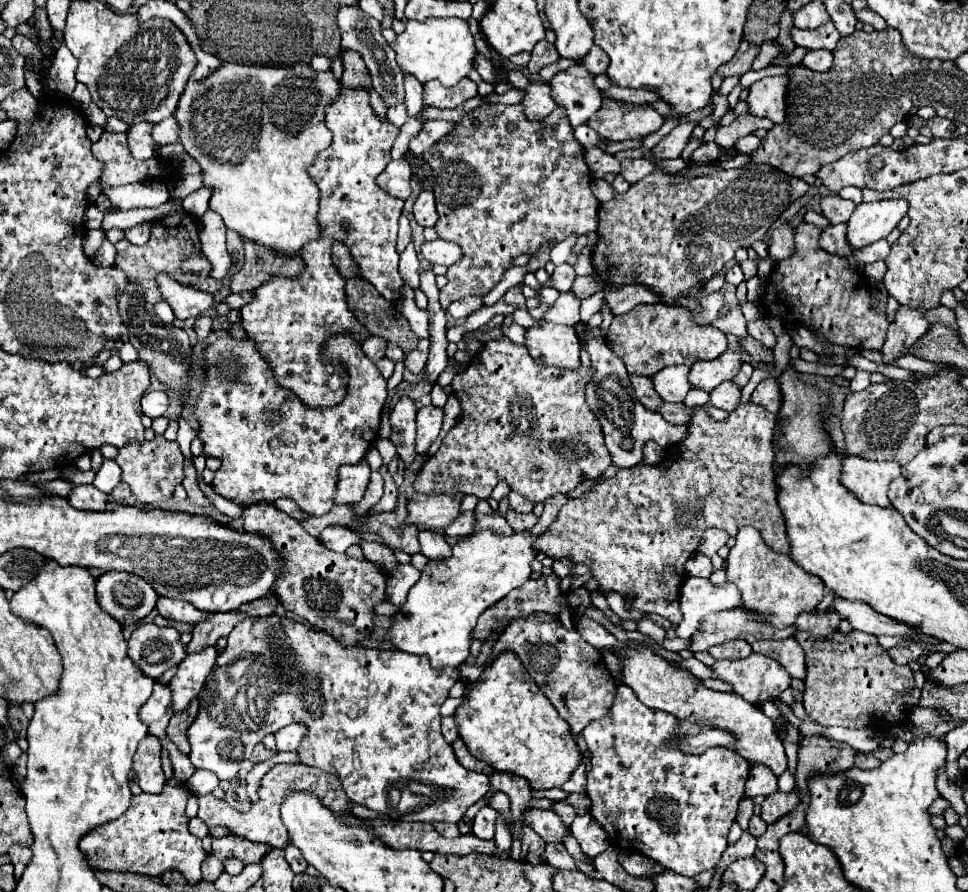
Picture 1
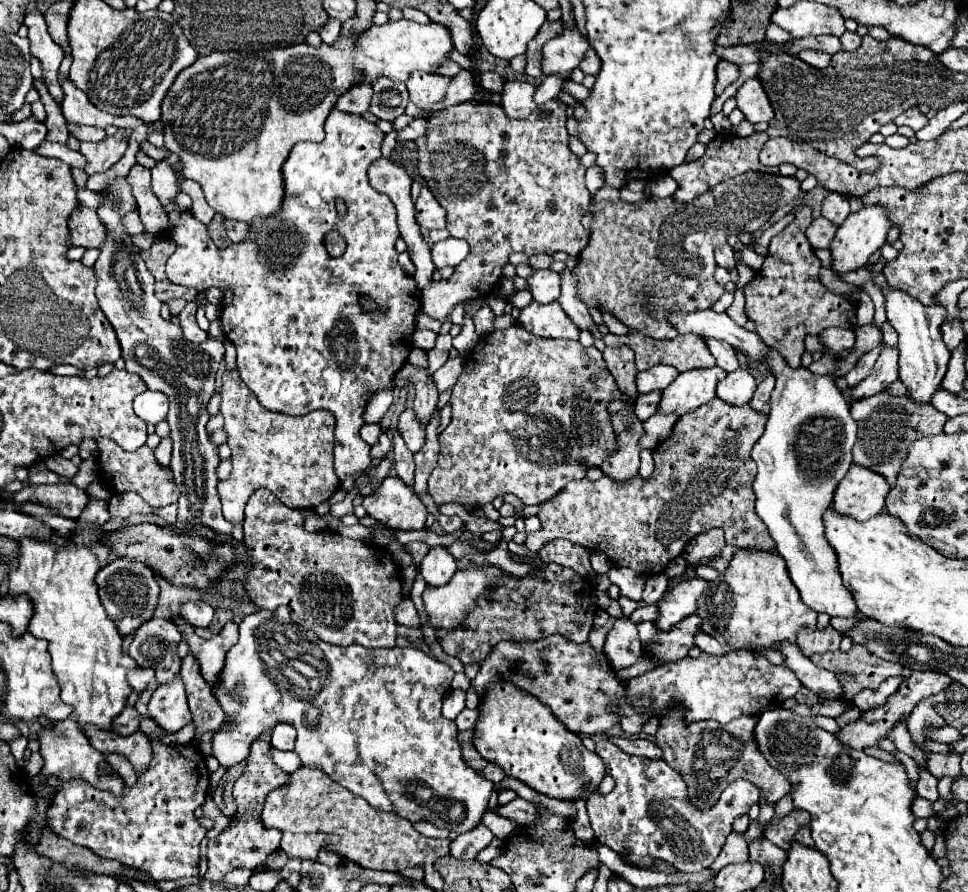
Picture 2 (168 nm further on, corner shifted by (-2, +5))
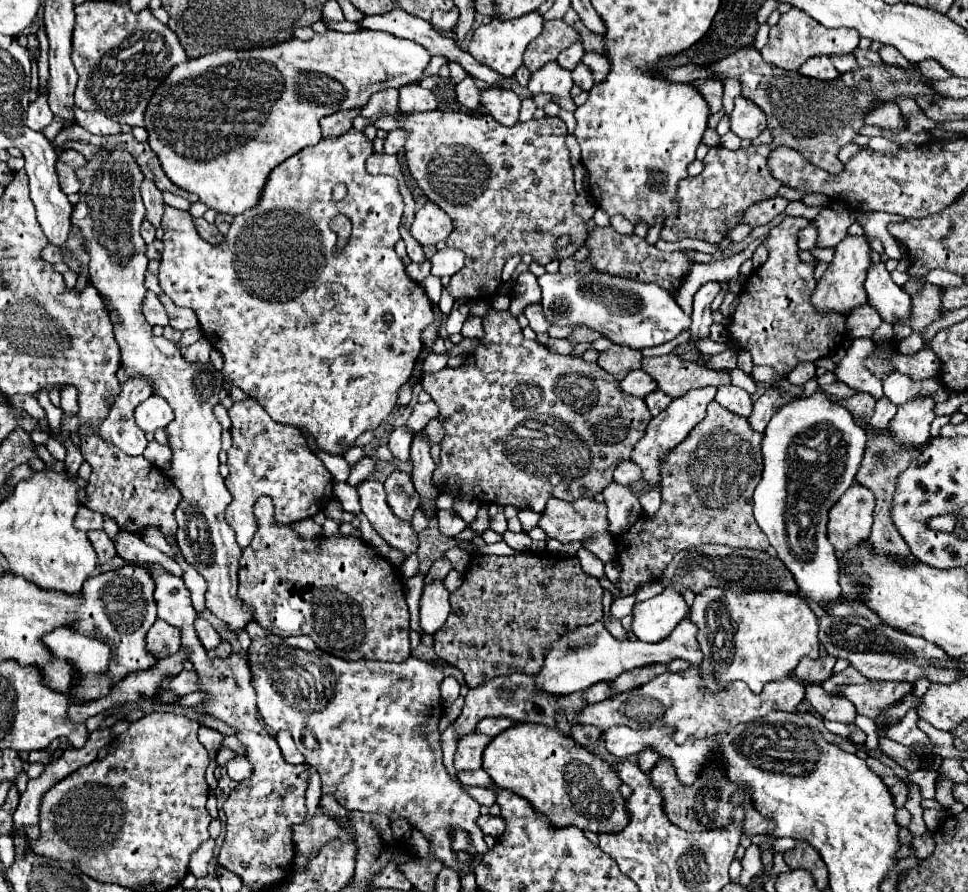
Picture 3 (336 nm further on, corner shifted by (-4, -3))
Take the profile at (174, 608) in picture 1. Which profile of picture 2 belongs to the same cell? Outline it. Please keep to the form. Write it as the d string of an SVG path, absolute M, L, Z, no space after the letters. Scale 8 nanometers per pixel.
M189 601L181 607L181 617L185 617L193 627L209 627L213 619L213 607L205 601Z

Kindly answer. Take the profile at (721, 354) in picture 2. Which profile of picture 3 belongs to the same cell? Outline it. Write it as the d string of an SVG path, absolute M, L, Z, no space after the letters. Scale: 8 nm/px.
M711 281L711 283L705 283L693 297L693 329L691 329L691 339L689 343L691 345L697 345L697 341L701 339L707 339L707 333L709 333L709 325L713 323L713 317L711 317L711 301L719 295L721 291L721 285L717 281Z

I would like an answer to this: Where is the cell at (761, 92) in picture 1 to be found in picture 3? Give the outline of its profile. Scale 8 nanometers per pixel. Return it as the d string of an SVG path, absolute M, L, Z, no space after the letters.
M743 95L735 97L735 109L731 113L731 131L741 139L755 139L767 127L767 117L753 101Z

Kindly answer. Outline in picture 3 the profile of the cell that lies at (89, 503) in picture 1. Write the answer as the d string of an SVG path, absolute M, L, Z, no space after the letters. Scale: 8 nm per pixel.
M97 529L97 531L89 531L87 537L91 539L93 543L93 549L97 551L97 563L107 563L113 555L115 555L115 545L113 541L109 539L109 535L103 531L103 529Z

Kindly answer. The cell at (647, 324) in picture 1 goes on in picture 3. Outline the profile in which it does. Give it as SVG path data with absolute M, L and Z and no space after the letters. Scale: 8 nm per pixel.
M675 353L663 357L643 357L643 371L649 373L659 389L669 397L681 397L695 387L731 385L729 373L707 369L699 363L689 363Z

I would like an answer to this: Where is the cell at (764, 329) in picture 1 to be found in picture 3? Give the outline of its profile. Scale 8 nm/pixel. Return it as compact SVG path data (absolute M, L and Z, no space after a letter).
M785 217L769 231L763 239L769 259L745 281L743 291L739 293L737 311L729 325L729 337L751 351L753 363L773 367L781 377L787 377L799 361L829 357L841 347L843 337L847 335L845 317L841 313L819 313L811 303L817 281L813 277L813 265L799 259L797 247L797 233L809 223L811 221L805 217Z

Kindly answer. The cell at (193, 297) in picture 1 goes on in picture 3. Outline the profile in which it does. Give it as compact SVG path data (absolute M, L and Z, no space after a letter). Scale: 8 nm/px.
M147 293L145 297L145 305L143 305L143 311L145 311L145 317L149 321L149 325L169 325L169 317L167 317L167 311L165 311L165 305L157 299L157 295L153 293Z

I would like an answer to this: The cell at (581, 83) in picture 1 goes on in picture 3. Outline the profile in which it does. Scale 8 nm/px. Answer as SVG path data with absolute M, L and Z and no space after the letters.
M531 97L523 99L523 105L521 105L521 115L519 115L519 121L531 121L531 119L533 119L533 115L535 115L535 109L537 109L537 105L535 105L535 101L533 101Z

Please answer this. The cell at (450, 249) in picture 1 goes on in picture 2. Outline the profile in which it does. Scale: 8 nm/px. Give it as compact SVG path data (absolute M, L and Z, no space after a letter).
M445 239L439 241L431 247L431 255L433 255L433 263L437 269L443 267L457 267L469 253L469 245L463 239Z

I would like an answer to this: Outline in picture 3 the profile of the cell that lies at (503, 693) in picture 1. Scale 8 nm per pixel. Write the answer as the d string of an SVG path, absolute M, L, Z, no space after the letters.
M515 723L513 727L505 729L505 733L493 737L493 741L485 747L483 769L489 773L489 777L497 787L509 789L529 799L529 803L539 813L547 815L553 825L559 827L575 825L583 831L587 829L593 833L617 833L625 827L625 821L629 821L629 815L625 813L625 799L619 793L621 779L617 777L617 773L609 769L609 763L595 757L581 745L577 745L559 729L549 729L545 725L533 725L533 723Z

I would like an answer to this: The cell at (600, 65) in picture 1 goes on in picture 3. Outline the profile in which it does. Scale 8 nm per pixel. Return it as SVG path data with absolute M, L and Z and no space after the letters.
M581 63L581 65L577 65L577 67L573 69L573 81L575 81L575 85L579 85L583 91L589 91L589 89L593 87L593 71L591 71L585 63Z

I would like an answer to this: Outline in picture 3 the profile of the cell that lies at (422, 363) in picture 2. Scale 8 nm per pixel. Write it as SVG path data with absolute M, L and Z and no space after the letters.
M489 311L489 315L483 319L485 325L485 335L481 339L481 345L465 359L465 363L457 369L445 367L437 373L423 373L419 383L423 387L423 391L427 391L431 395L431 399L437 403L439 407L439 417L443 419L443 427L445 427L445 437L441 441L441 465L437 467L437 471L433 473L433 487L439 493L449 493L455 497L475 497L477 501L487 501L487 503L501 503L501 505L513 505L517 509L531 509L535 513L539 513L539 509L545 507L545 503L551 497L557 499L565 499L565 501L573 501L579 497L593 497L595 493L599 493L611 479L613 479L613 471L617 469L617 465L625 459L631 457L631 451L635 447L635 443L645 435L645 427L651 421L651 413L645 405L643 399L627 395L619 383L615 381L613 375L609 375L607 371L603 371L597 363L587 363L581 355L561 355L557 351L551 351L547 347L543 347L539 341L529 341L523 337L517 319L503 311Z

